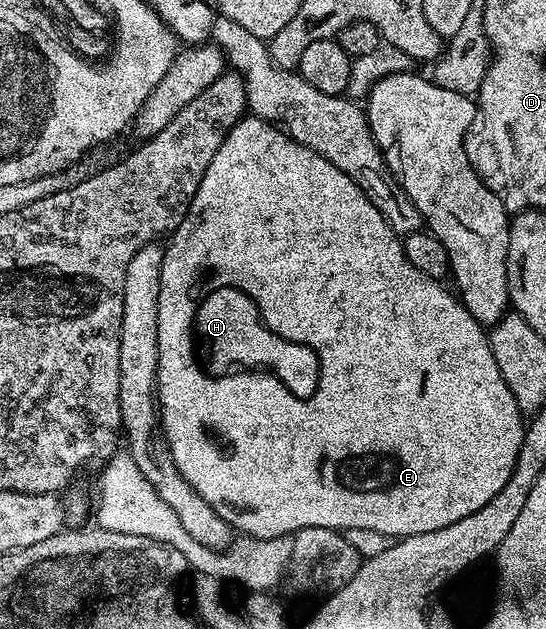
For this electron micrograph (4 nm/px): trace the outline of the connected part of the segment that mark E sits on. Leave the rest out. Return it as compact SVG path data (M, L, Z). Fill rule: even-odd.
M238 120L224 142L220 142L220 150L212 154L212 162L208 162L208 170L204 170L200 178L200 186L192 198L188 214L165 245L166 257L160 274L156 399L160 409L161 436L166 440L176 470L195 494L230 524L235 533L261 540L288 536L302 527L376 530L391 538L428 534L428 530L444 530L444 526L452 526L452 522L460 522L460 518L476 514L476 510L488 506L488 502L504 490L508 478L512 478L526 433L524 414L516 406L516 398L512 398L512 390L508 390L508 382L504 382L500 366L496 366L496 358L492 358L487 329L468 314L461 300L449 287L445 288L447 285L443 281L420 274L420 270L408 262L402 242L403 237L392 230L384 214L372 206L360 186L356 186L344 170L336 170L328 158L316 154L316 150L308 150L308 146L297 144L287 132L267 120ZM214 284L242 284L242 288L262 304L262 312L270 316L270 324L274 324L282 336L306 340L306 344L314 344L314 348L322 352L322 372L326 372L326 376L322 376L322 388L318 388L318 396L310 398L310 404L298 404L288 386L265 370L198 376L196 366L199 361L190 344L186 344L186 328L190 328L194 300L198 300L206 288L214 288Z

